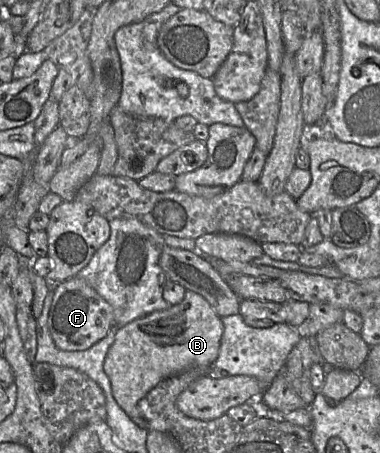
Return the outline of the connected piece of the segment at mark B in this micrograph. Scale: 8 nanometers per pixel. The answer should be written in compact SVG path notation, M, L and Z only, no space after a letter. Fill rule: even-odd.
M189 290L179 304L118 328L103 365L117 404L138 427L148 430L148 422L139 411L138 402L161 381L189 367L214 367L223 333L221 318L207 300Z

